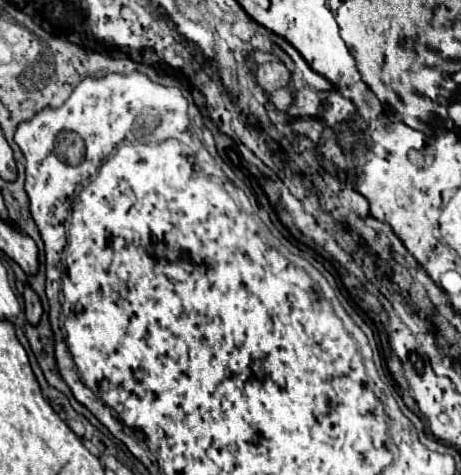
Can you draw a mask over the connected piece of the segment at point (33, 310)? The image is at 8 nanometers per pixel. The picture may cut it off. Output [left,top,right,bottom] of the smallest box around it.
[22,283,42,325]

